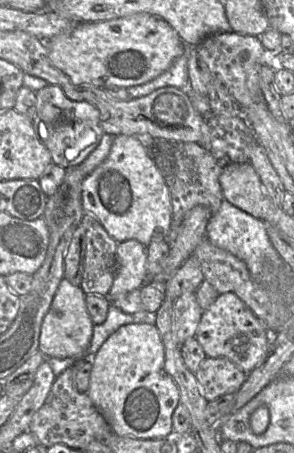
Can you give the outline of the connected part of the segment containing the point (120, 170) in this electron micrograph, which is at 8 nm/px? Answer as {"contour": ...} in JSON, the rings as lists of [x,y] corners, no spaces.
{"contour":[[[137,136],[114,138],[106,160],[82,183],[85,213],[95,216],[118,243],[137,240],[148,246],[155,240],[167,240],[171,230],[172,202],[169,188],[148,148]]]}

